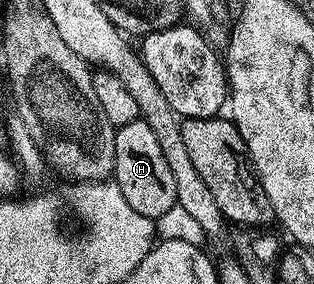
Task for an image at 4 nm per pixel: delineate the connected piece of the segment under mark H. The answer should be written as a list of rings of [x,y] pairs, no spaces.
[[[137,119],[134,123],[126,123],[117,128],[112,171],[116,186],[122,195],[126,195],[126,203],[130,203],[138,215],[157,219],[177,205],[174,175],[166,163],[166,155],[162,155],[162,147],[158,147],[154,131],[150,131],[150,123]]]

